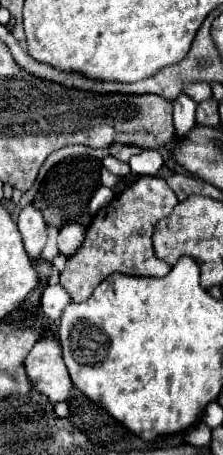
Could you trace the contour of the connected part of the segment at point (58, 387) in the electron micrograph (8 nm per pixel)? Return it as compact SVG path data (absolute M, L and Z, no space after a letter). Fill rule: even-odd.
M44 336L34 344L24 366L32 386L48 396L50 402L60 402L70 396L72 382L62 360L60 344L52 336Z

